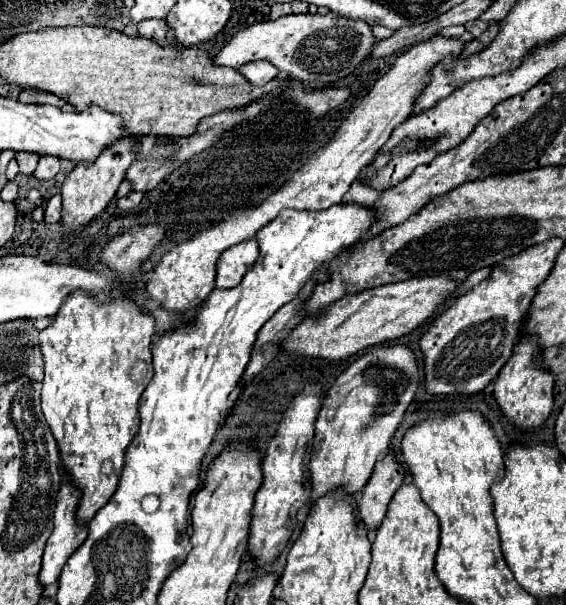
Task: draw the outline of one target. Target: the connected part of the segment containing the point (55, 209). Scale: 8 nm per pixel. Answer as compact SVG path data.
M55 194L45 206L45 222L55 224L61 220L61 196Z

